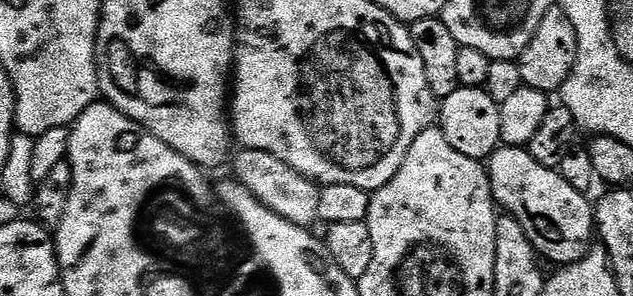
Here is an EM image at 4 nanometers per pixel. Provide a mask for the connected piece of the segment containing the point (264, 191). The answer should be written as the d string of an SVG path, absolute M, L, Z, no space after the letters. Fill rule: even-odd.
M237 149L231 159L231 166L236 173L233 174L235 181L241 182L262 205L270 208L270 212L290 220L290 224L295 226L312 228L317 225L320 186L312 179L294 172L290 164L282 164L282 160L278 160L278 156L270 156L270 152Z

